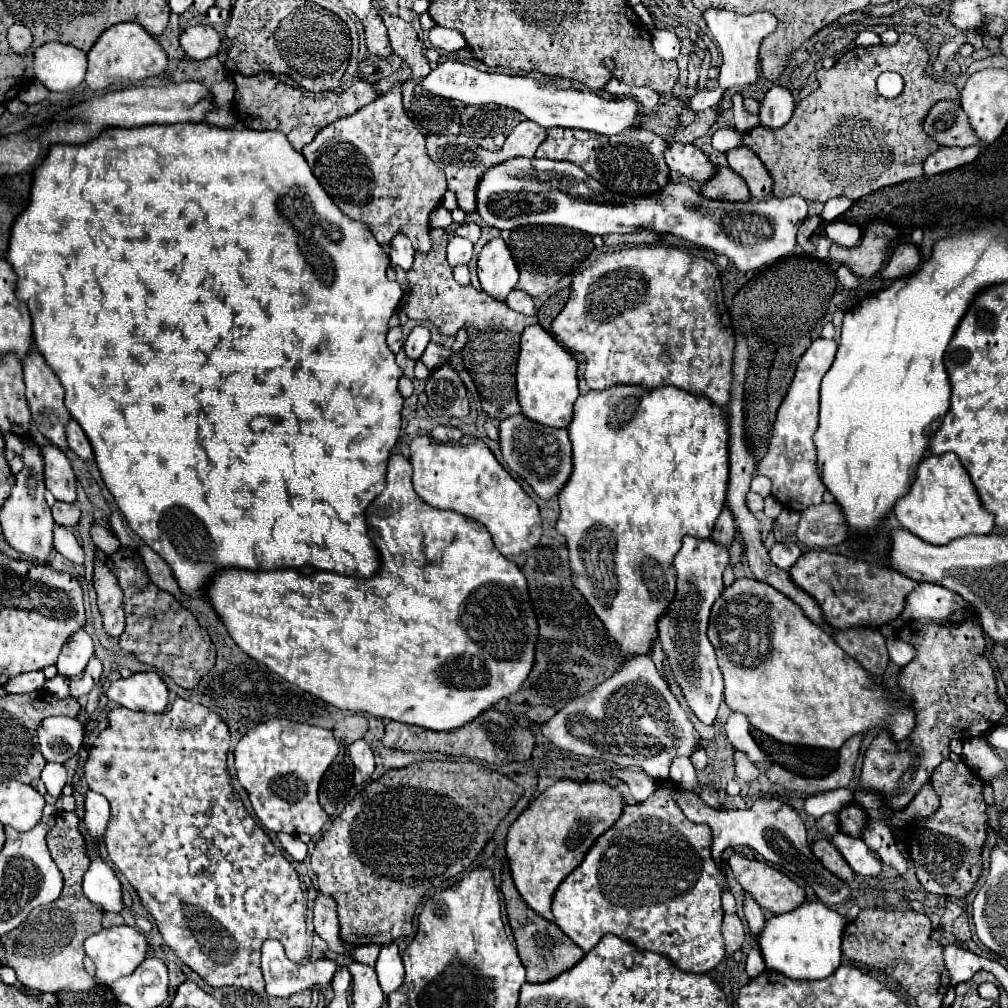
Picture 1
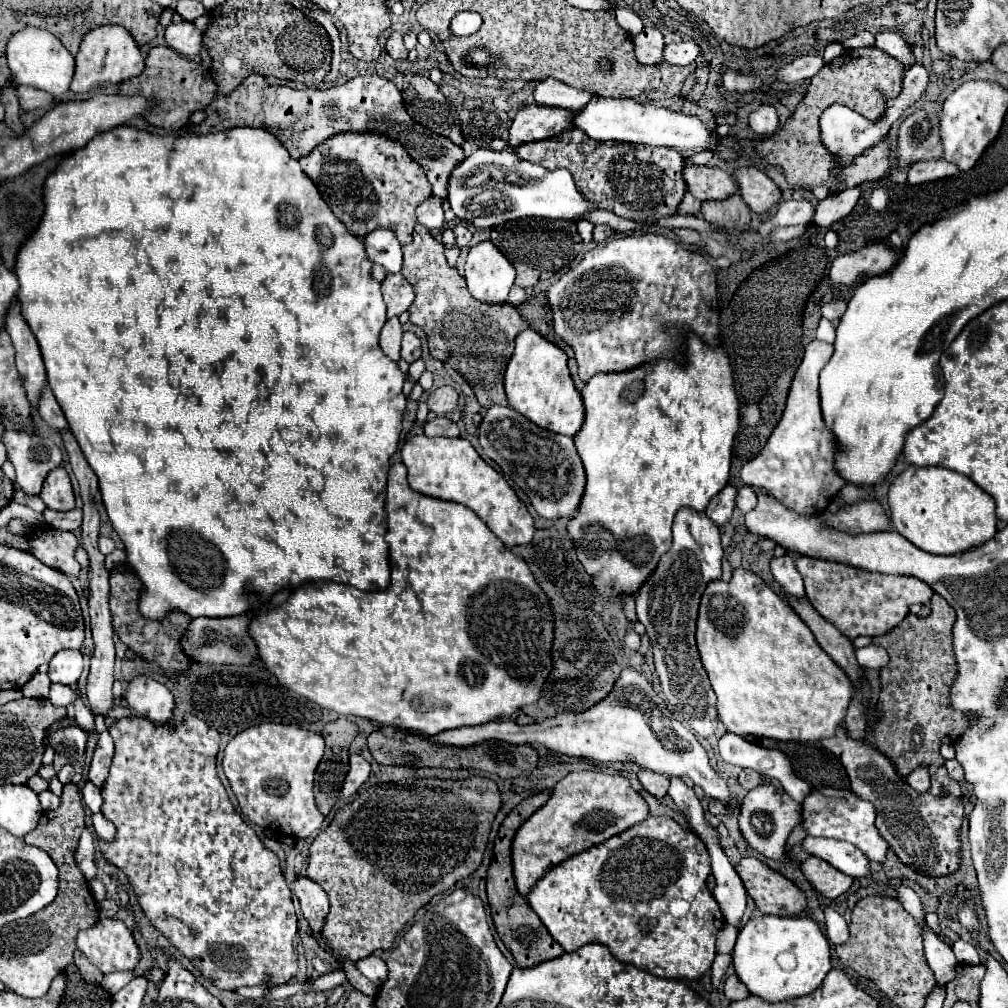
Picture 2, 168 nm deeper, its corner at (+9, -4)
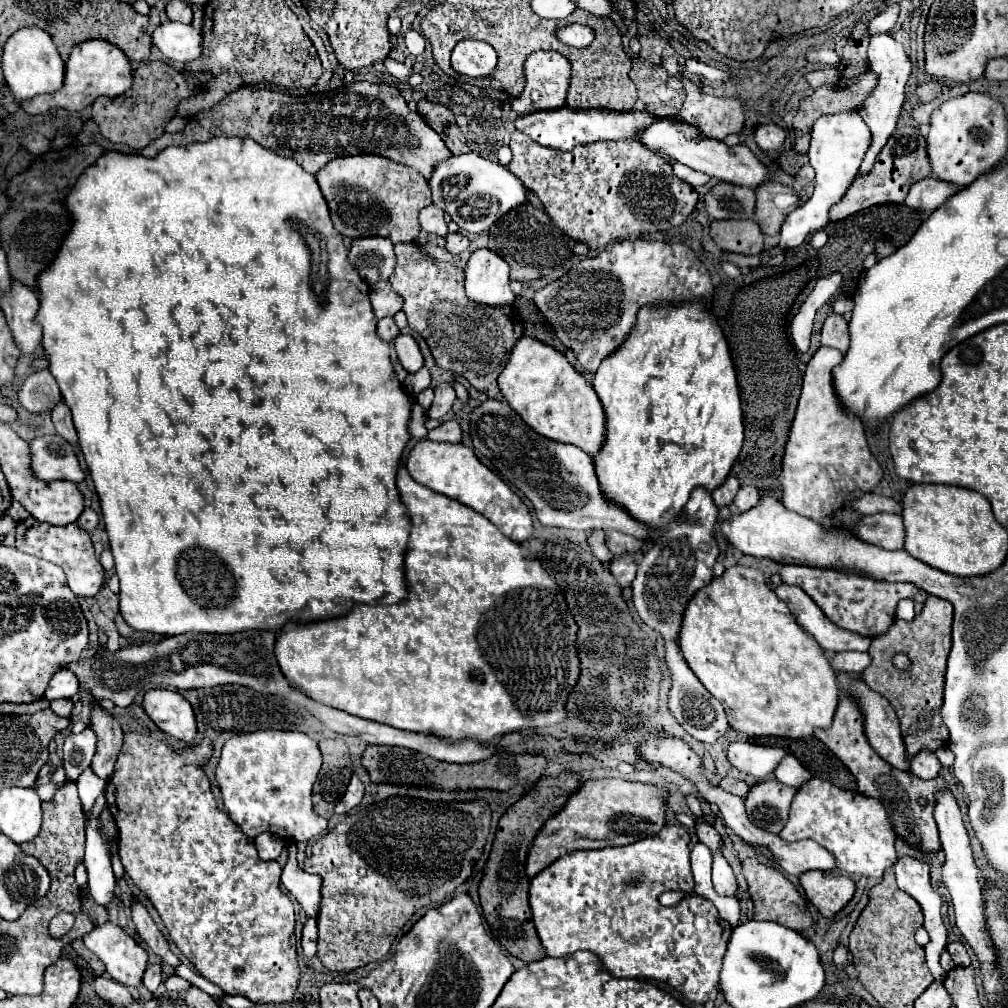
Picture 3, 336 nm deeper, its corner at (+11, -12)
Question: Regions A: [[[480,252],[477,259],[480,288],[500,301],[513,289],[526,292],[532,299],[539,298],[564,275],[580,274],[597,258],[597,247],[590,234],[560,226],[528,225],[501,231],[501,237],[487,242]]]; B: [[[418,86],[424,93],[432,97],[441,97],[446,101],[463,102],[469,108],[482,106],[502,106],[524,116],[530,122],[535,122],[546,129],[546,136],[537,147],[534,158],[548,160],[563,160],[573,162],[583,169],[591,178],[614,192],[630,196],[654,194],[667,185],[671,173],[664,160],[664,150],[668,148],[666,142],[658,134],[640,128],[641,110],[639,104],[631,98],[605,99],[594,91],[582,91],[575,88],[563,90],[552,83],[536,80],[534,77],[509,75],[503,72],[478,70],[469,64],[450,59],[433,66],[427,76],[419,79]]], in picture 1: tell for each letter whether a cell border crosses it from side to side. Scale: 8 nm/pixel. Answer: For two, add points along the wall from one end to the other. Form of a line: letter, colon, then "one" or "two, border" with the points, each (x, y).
A: two, border (502, 237), (518, 270), (519, 276), (514, 286), (515, 288)
B: two, border (639, 127), (625, 128), (613, 135), (559, 125), (546, 129)

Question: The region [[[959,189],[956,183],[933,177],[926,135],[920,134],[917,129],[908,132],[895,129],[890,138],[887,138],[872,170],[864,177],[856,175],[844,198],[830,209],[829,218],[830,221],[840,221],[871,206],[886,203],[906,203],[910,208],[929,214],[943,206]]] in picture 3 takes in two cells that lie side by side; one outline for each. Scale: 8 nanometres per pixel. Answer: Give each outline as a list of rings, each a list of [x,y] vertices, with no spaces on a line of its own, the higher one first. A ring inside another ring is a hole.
[[[895,129],[890,138],[887,138],[886,145],[876,158],[872,170],[864,177],[856,175],[844,198],[832,206],[830,221],[843,220],[851,214],[878,204],[904,203],[910,187],[921,178],[930,175],[932,175],[932,166],[929,165],[927,136],[920,134],[917,129],[908,130],[908,132]]]
[[[930,175],[910,187],[904,203],[910,208],[929,214],[943,206],[959,189],[956,183],[941,181]]]

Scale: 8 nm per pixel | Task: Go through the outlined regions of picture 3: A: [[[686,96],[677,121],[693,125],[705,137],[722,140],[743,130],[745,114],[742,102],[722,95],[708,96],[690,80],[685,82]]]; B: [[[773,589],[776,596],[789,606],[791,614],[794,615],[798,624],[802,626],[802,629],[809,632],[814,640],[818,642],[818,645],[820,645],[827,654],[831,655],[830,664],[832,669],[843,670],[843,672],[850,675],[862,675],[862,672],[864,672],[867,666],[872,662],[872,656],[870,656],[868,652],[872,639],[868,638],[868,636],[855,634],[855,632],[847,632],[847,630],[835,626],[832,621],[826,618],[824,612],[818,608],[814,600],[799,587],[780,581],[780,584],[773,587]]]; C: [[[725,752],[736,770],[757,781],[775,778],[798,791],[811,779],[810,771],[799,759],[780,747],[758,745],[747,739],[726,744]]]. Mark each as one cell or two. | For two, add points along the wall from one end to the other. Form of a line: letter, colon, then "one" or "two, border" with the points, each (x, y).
A: one
B: two, border (867, 652), (846, 650), (834, 652), (831, 655)
C: two, border (787, 753), (773, 771), (772, 775), (774, 777)

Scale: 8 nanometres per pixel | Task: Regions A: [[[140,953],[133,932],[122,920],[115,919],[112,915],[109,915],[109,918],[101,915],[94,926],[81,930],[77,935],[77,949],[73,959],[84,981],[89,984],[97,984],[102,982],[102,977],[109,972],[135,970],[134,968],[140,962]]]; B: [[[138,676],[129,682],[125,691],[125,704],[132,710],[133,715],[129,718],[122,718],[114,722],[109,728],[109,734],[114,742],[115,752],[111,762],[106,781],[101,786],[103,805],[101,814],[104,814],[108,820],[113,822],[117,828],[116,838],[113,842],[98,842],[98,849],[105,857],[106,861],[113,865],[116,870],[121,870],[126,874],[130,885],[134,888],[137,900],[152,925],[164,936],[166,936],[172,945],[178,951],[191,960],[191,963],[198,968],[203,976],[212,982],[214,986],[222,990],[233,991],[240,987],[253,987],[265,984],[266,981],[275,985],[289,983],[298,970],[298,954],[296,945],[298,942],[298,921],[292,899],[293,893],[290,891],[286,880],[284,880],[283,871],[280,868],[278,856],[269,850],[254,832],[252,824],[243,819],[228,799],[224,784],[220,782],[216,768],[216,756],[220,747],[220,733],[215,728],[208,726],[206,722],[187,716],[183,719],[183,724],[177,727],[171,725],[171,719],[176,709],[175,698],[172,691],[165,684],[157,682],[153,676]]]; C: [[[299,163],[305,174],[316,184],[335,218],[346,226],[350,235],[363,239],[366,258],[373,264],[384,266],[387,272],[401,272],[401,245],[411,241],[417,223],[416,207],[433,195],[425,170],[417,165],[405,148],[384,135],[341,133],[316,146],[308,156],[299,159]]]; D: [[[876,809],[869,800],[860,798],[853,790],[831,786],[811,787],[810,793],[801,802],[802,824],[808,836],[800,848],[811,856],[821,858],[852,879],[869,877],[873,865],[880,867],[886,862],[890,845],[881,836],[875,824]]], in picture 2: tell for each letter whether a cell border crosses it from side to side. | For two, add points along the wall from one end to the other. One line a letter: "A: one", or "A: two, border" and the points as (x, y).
A: two, border (77, 949), (90, 962), (104, 974)
B: two, border (133, 713), (159, 724), (169, 724)
C: two, border (363, 239), (373, 229), (385, 227), (393, 233), (401, 244)
D: two, border (808, 835), (832, 837), (853, 844), (873, 864)

